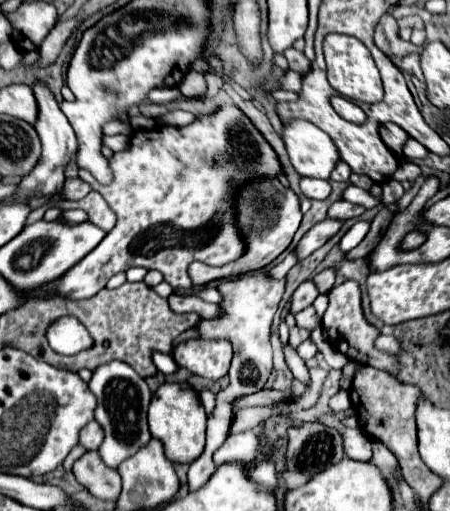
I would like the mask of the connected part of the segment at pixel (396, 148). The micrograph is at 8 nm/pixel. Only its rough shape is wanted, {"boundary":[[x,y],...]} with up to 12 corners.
{"boundary":[[382,125],[380,137],[392,153],[402,153],[408,133],[398,125]]}

